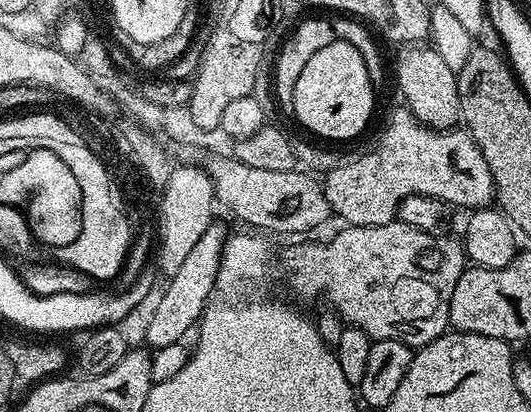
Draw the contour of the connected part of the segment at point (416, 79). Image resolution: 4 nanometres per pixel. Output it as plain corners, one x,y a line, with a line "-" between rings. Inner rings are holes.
407,44
395,58
395,78
403,89
406,109
433,130
450,130
460,121
457,74
449,70
436,50
427,44

